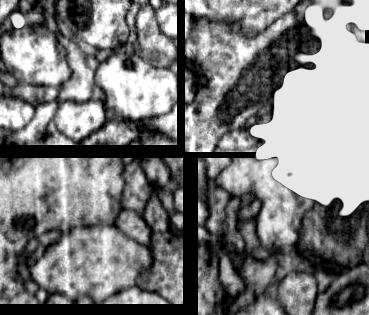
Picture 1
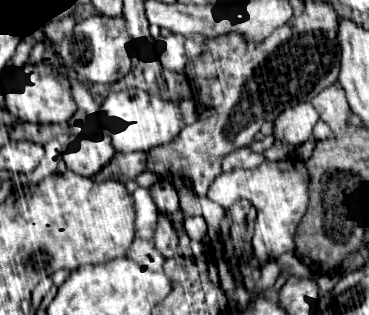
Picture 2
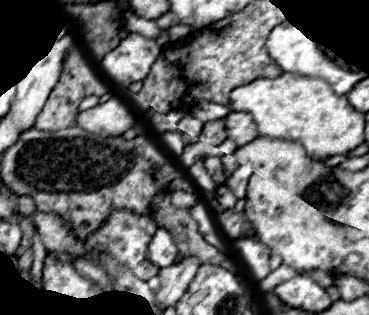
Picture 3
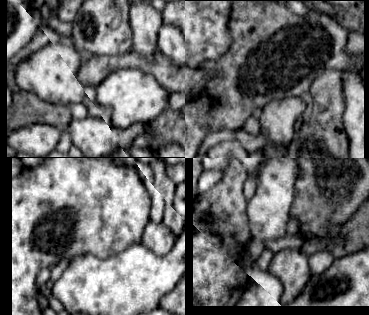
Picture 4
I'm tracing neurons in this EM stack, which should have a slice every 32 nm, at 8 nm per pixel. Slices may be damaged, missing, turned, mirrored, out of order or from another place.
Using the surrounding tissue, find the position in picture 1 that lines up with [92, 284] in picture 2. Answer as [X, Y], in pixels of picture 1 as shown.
[78, 249]

